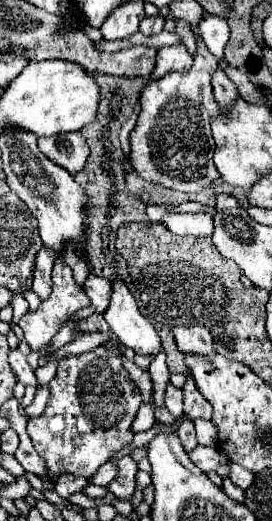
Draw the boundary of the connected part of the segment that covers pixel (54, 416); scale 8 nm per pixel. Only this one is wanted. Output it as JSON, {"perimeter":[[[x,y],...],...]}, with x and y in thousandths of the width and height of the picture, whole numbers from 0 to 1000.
{"perimeter":[[[390,666],[243,685],[184,731],[184,766],[147,800],[103,808],[125,862],[169,881],[191,916],[235,908],[331,916],[434,862],[485,846],[478,816],[522,777],[515,750],[478,731],[441,689]]]}

